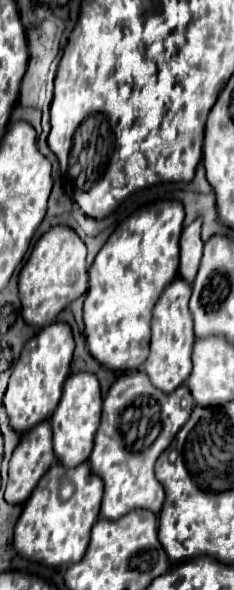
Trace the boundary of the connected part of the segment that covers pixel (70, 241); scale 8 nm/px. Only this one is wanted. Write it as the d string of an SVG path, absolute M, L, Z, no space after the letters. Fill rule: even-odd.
M63 225L51 227L35 243L27 263L19 273L19 297L23 307L23 319L27 319L27 325L35 327L51 325L55 317L85 291L87 291L85 243L69 227Z

